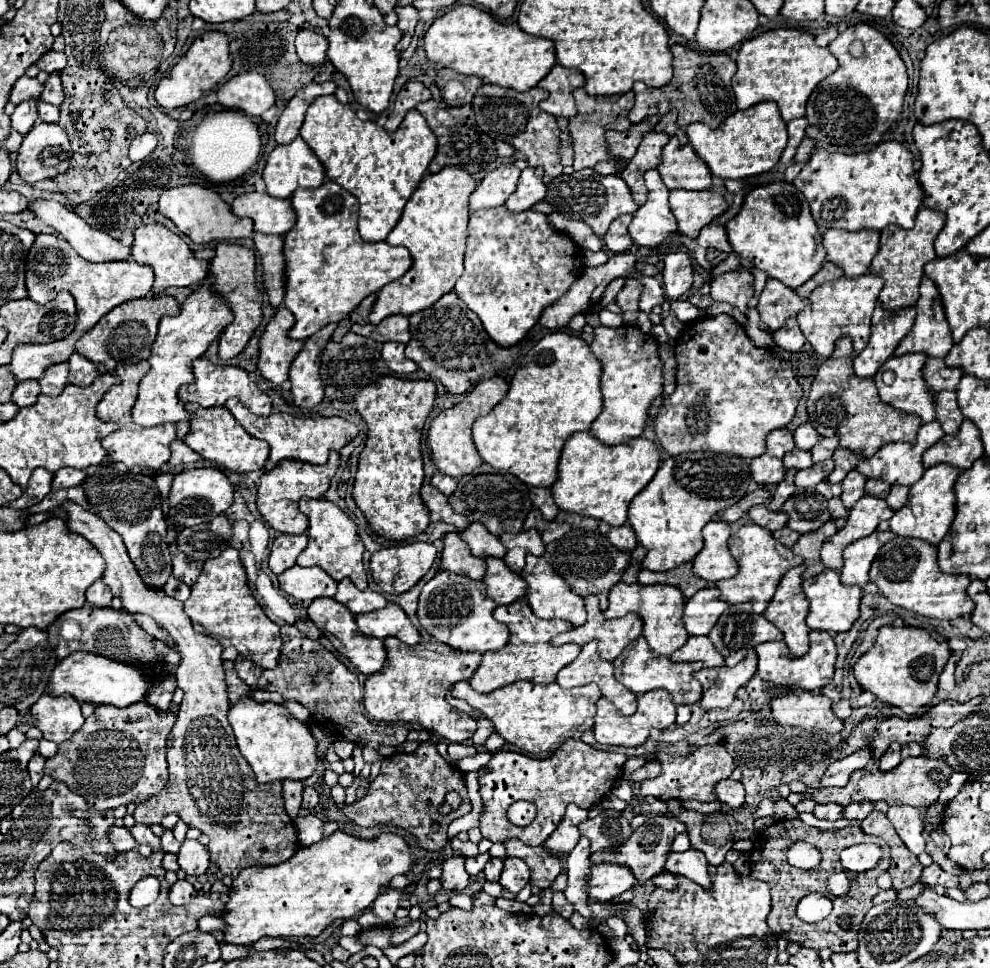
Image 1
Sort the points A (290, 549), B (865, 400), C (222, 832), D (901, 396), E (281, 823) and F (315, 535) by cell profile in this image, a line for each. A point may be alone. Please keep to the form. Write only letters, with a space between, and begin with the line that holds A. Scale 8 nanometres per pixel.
A
B
C E
D
F

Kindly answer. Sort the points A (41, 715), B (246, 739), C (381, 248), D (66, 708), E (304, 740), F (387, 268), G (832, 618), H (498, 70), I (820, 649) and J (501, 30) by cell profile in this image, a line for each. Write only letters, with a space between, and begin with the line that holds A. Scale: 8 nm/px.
A D
B E
C F
G
H J
I

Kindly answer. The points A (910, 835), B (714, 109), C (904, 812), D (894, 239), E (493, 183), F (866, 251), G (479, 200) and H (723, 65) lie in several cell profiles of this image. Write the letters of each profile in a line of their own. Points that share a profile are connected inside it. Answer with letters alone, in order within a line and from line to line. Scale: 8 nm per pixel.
A C
B H
D
E G
F

